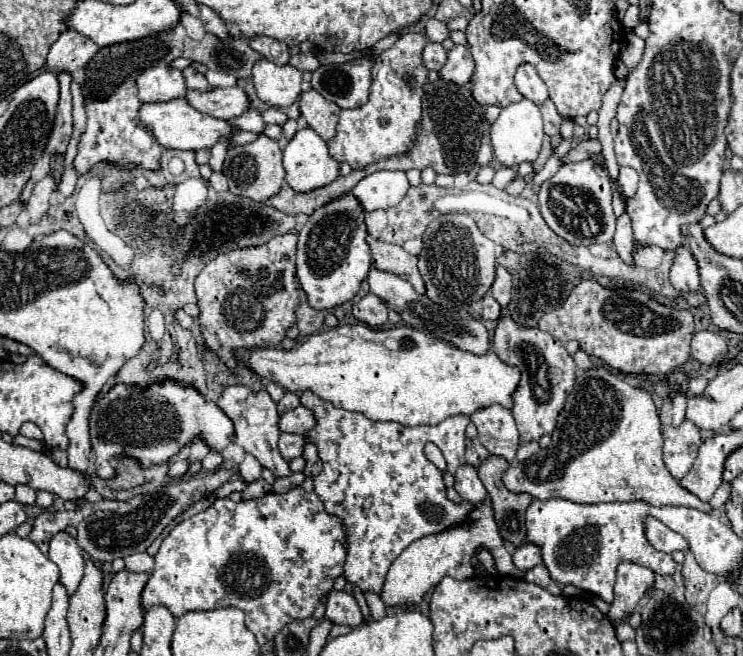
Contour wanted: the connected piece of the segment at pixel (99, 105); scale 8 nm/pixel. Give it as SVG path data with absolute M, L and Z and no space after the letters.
M126 81L116 89L112 97L106 101L88 101L86 113L88 113L88 125L86 131L80 137L78 155L74 159L74 167L78 173L86 173L94 163L98 161L118 161L122 167L146 167L146 169L158 169L160 151L162 147L154 141L152 133L138 121L138 109L140 101L136 97L134 81Z

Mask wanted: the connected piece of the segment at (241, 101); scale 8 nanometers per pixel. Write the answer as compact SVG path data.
M236 85L236 87L216 87L210 91L186 91L186 101L198 109L200 113L212 115L216 119L230 119L238 117L248 109L248 97L246 93Z

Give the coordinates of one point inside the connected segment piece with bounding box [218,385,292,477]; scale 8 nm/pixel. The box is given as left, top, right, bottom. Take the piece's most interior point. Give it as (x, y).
(255, 417)

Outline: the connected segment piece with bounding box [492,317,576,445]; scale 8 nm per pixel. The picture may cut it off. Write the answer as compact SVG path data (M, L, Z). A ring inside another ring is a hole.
M500 317L492 347L504 363L518 367L522 375L516 391L512 393L512 415L520 433L520 445L538 441L542 435L552 435L556 417L576 381L576 363L564 349L564 343L538 327L524 327L512 321L512 317Z

